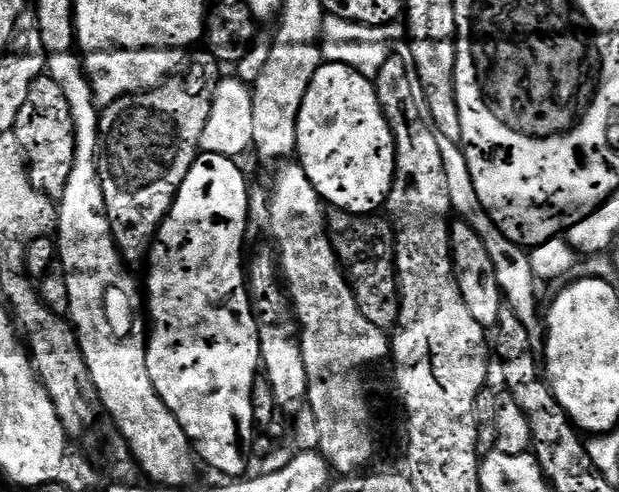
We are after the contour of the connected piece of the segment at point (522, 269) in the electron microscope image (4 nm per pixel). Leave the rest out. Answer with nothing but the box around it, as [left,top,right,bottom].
[441,141,547,355]

